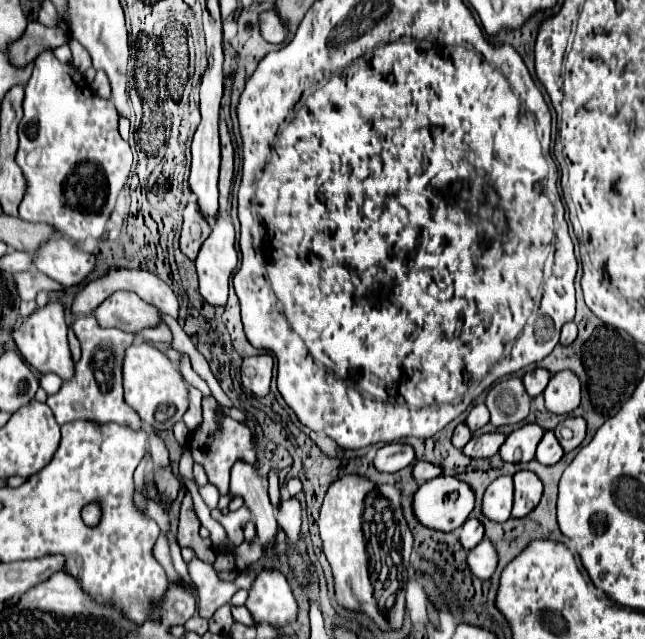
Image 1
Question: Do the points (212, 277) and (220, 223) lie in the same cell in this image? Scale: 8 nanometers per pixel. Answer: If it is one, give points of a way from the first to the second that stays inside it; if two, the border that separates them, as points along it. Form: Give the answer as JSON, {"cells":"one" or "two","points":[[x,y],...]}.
{"cells":"one","points":[[220,250]]}

